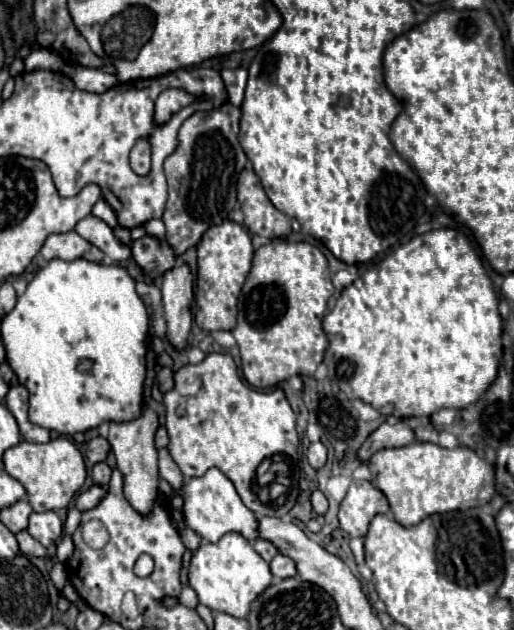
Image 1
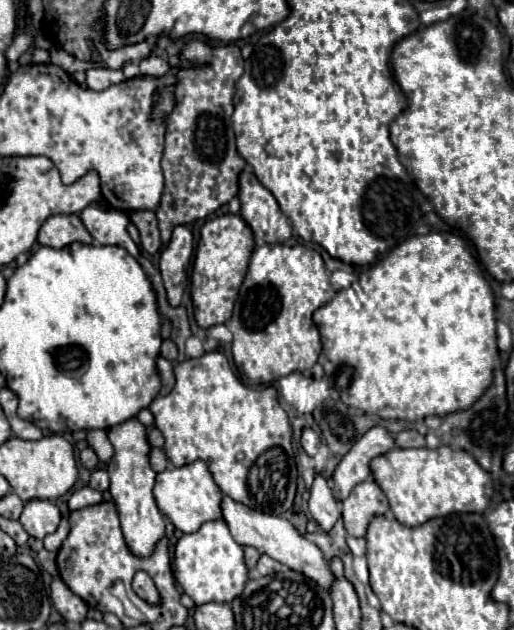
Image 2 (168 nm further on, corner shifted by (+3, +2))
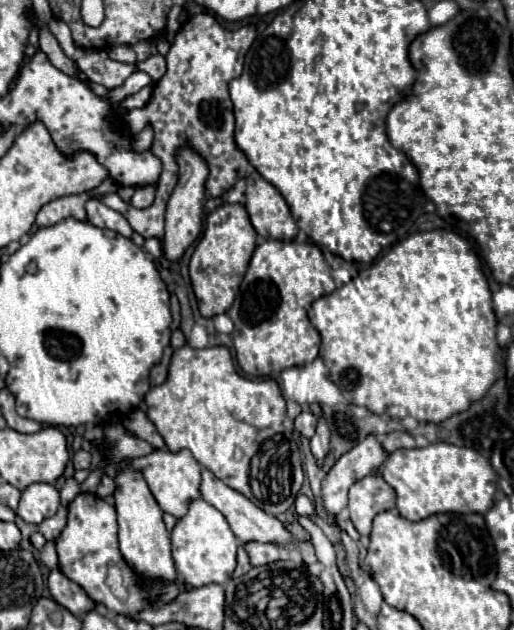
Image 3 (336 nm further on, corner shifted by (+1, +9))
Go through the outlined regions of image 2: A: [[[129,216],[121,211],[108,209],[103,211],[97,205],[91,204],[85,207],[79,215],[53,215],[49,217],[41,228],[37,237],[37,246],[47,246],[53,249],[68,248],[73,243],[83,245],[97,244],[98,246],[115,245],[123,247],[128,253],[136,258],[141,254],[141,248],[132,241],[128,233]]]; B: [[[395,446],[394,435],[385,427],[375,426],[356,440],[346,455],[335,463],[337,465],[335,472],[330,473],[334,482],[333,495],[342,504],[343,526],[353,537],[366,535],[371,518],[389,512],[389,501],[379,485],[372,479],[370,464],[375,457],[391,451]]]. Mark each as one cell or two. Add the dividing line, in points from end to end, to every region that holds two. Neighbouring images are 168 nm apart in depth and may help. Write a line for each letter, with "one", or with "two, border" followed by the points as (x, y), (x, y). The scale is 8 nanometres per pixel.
A: two, border (78, 215), (80, 222), (94, 243)
B: two, border (370, 477), (359, 482), (341, 503)

